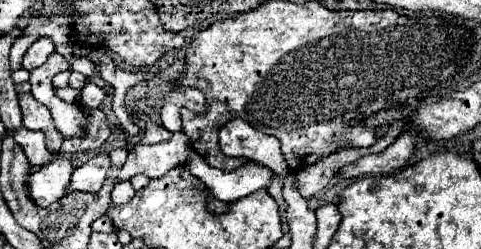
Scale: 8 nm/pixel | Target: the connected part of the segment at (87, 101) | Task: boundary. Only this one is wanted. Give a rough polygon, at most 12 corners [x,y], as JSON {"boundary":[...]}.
{"boundary":[[88,82],[82,90],[82,104],[100,106],[106,90]]}

